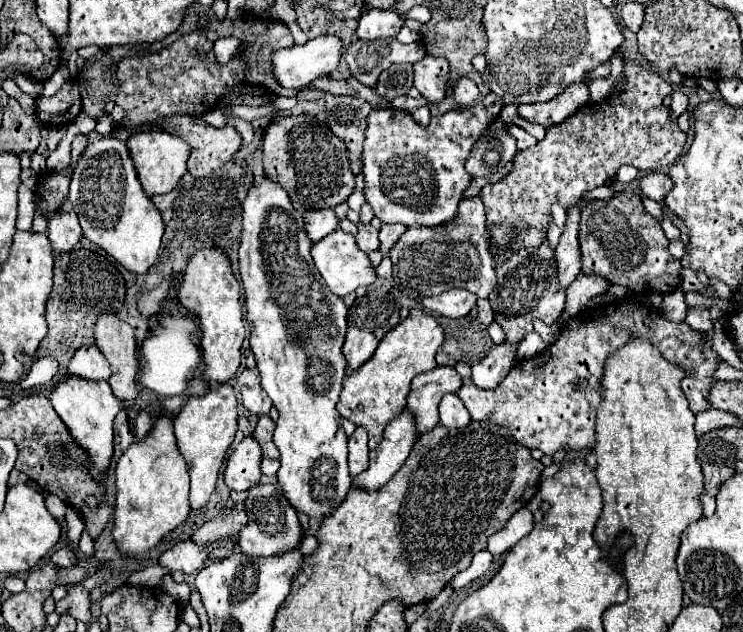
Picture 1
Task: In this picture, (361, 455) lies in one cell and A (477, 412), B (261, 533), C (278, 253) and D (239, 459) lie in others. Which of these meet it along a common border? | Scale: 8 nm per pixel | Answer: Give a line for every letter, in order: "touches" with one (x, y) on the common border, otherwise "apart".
A: apart
B: apart
C: touches (347, 459)
D: apart

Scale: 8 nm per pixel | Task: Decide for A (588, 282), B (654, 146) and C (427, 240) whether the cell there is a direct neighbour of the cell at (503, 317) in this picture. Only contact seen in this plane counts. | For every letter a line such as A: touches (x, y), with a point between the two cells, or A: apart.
A: touches (564, 303)
B: touches (530, 246)
C: touches (494, 267)

